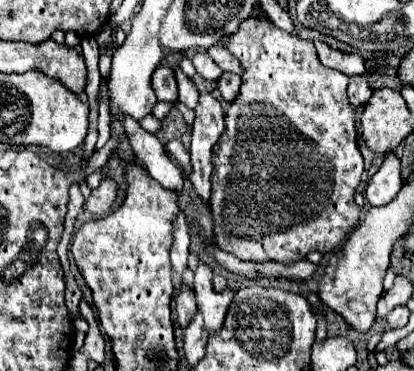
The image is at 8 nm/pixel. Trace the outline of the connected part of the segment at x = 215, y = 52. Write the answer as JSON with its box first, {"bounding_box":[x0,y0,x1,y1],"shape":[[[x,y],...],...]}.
{"bounding_box":[208,45,240,75],"shape":[[[216,45],[212,49],[208,49],[208,55],[214,59],[214,63],[222,69],[222,71],[230,71],[240,75],[240,63],[236,61],[236,57],[226,49],[226,45]]]}

